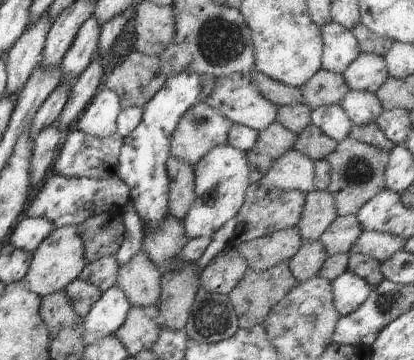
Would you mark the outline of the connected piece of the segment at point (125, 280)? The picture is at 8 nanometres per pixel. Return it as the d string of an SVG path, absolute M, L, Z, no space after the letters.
M140 248L128 264L119 266L117 287L126 294L131 306L154 307L162 294L161 275L144 248Z

